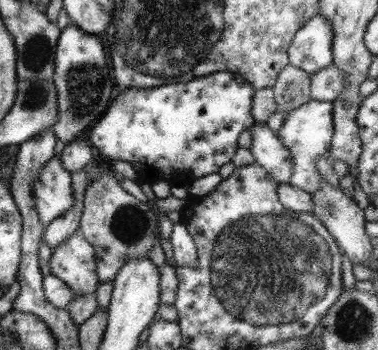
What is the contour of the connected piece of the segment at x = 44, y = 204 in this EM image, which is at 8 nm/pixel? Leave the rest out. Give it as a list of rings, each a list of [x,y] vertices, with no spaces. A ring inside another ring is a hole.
[[[58,154],[42,167],[33,182],[32,192],[36,212],[44,227],[73,207],[71,174],[62,168]]]

